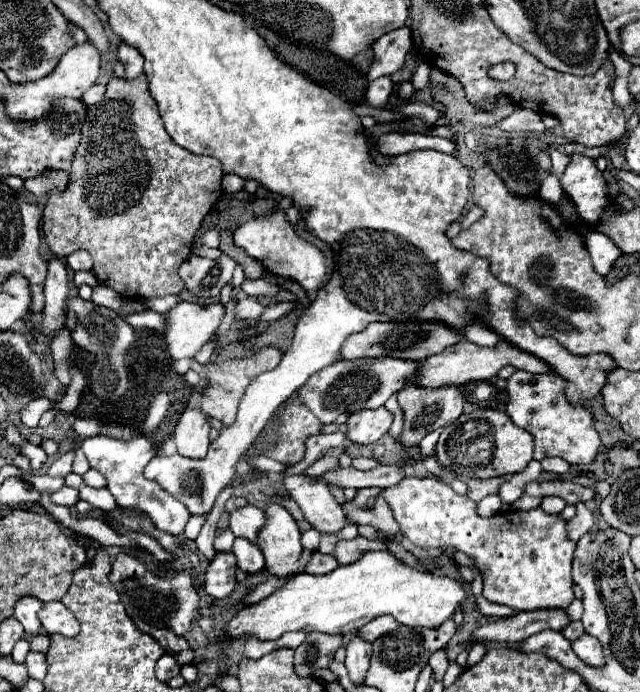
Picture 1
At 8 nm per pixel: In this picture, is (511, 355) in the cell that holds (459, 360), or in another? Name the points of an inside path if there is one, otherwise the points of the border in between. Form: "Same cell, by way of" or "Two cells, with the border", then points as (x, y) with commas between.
Same cell, by way of (485, 358)

